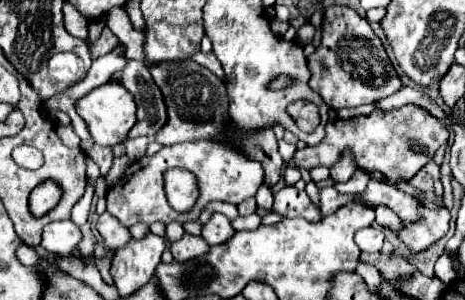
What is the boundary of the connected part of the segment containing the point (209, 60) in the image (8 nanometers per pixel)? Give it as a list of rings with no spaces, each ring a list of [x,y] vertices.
[[[208,53],[208,55],[198,55],[198,63],[202,63],[206,69],[210,69],[212,73],[216,73],[220,79],[224,79],[224,71],[222,71],[222,65],[220,61],[214,57],[214,53]]]

